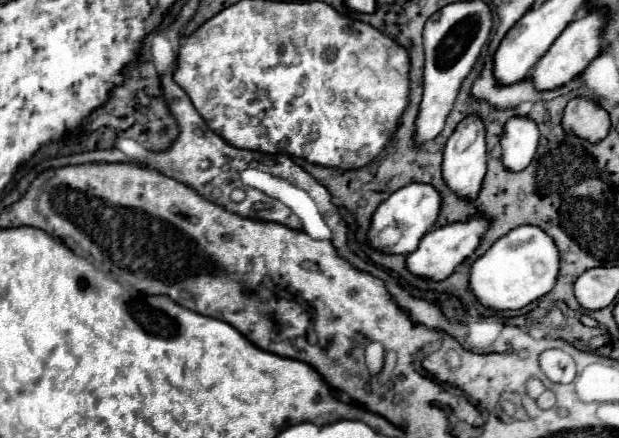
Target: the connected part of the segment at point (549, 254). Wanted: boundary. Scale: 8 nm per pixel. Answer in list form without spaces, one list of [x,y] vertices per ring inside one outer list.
[[[519,226],[475,260],[469,274],[471,290],[483,306],[493,310],[519,310],[553,290],[559,276],[559,248],[539,226]]]

